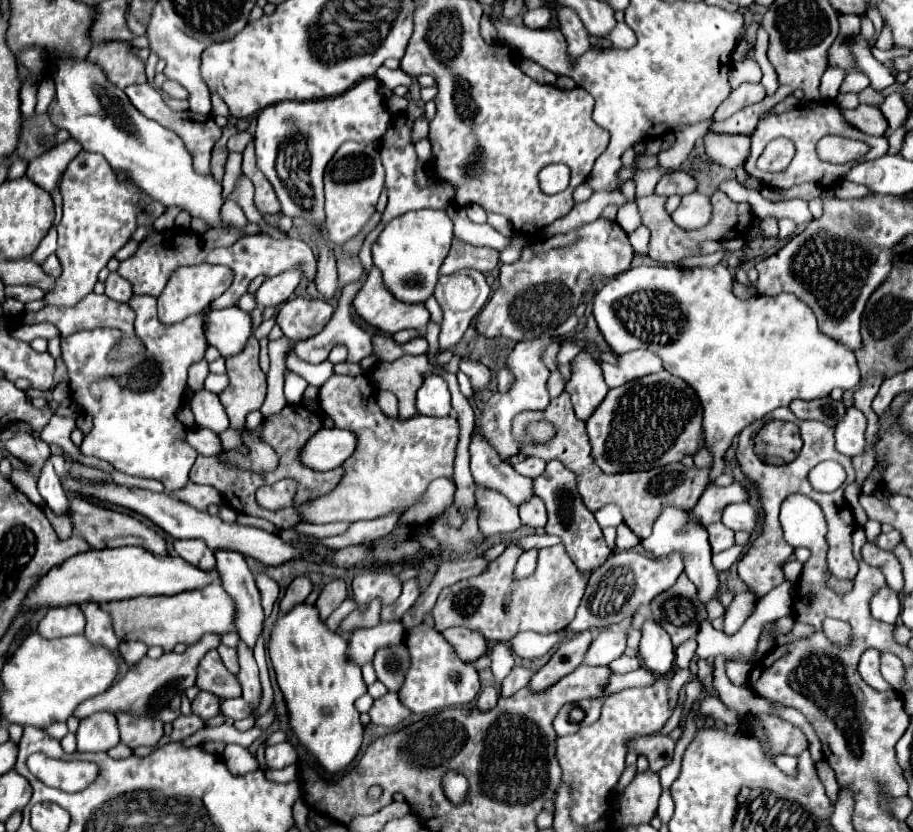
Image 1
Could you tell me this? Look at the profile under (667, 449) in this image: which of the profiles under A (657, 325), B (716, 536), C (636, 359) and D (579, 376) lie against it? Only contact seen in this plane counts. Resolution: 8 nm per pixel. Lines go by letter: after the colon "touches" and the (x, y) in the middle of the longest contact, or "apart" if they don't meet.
A: touches (696, 395)
B: apart
C: touches (636, 378)
D: touches (598, 406)

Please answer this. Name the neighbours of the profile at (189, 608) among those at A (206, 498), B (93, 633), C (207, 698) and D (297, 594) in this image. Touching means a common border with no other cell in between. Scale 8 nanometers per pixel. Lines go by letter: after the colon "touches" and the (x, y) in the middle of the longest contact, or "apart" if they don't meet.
A: apart
B: touches (112, 622)
C: apart
D: apart

